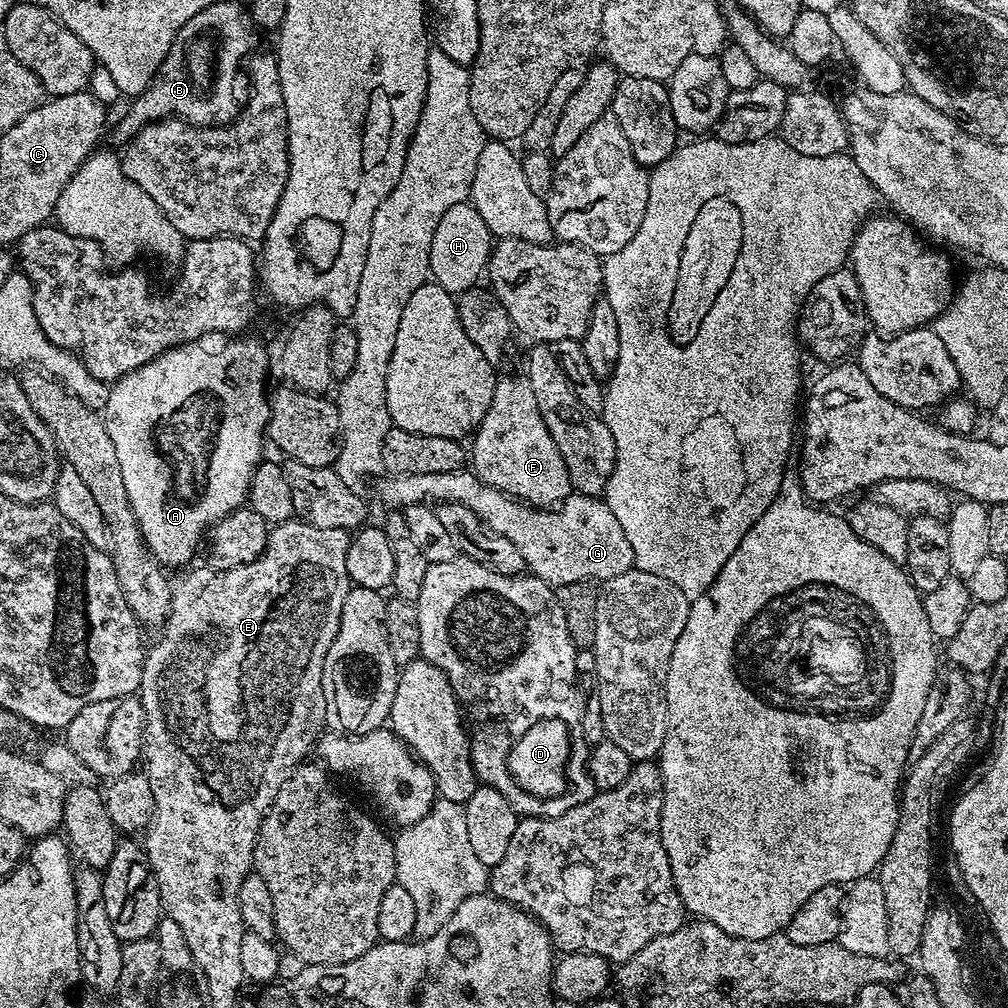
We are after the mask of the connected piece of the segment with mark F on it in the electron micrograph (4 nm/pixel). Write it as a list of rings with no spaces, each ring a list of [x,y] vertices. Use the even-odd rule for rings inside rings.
[[[501,375],[497,379],[490,410],[486,410],[486,418],[482,418],[471,440],[471,471],[507,496],[514,496],[534,508],[551,509],[567,500],[573,491],[566,462],[562,462],[550,430],[542,422],[538,402],[534,402],[534,390],[530,390],[530,382],[523,375]]]

